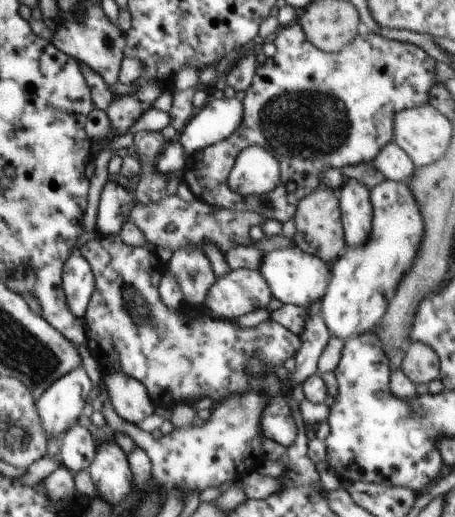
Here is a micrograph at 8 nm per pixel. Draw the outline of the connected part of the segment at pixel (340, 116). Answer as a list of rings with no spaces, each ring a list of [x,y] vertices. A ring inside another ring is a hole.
[[[294,19],[292,22],[289,22],[287,25],[282,26],[282,28],[279,29],[278,35],[274,39],[273,44],[276,49],[275,54],[272,57],[268,57],[262,66],[255,67],[251,86],[247,88],[245,95],[242,98],[243,115],[239,127],[227,139],[208,145],[206,148],[190,154],[188,161],[186,161],[180,171],[183,176],[182,182],[184,182],[184,184],[190,189],[194,198],[202,199],[209,205],[216,205],[221,209],[254,211],[259,212],[260,214],[264,213],[265,218],[276,219],[278,222],[283,223],[286,222],[286,220],[293,218],[296,212],[295,208],[300,200],[302,200],[303,196],[310,195],[312,191],[320,186],[318,176],[322,171],[325,171],[325,168],[335,168],[339,170],[342,166],[354,166],[354,164],[358,164],[359,162],[372,162],[375,156],[379,154],[380,150],[382,150],[386,144],[392,142],[393,120],[397,112],[399,113],[406,108],[429,104],[429,92],[437,82],[434,79],[435,60],[431,56],[428,56],[426,50],[421,49],[418,45],[401,43],[400,41],[387,39],[383,36],[374,35],[364,30],[356,36],[356,40],[352,40],[352,42],[337,53],[327,53],[316,48],[315,45],[308,40],[298,20]],[[252,146],[256,146],[260,151],[266,149],[276,159],[276,162],[279,164],[280,180],[278,181],[276,188],[273,188],[269,193],[260,196],[243,197],[230,188],[230,179],[232,174],[234,174],[237,158],[244,156],[247,151],[251,151]],[[288,182],[292,182],[295,186],[292,192],[288,192],[284,187]]]

